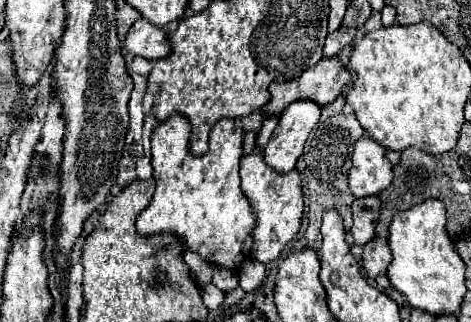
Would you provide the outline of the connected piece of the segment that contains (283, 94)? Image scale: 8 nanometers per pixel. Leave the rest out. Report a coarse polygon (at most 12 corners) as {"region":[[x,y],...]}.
{"region":[[323,57],[287,83],[271,83],[267,111],[311,99],[329,105],[351,73],[339,57]]}

